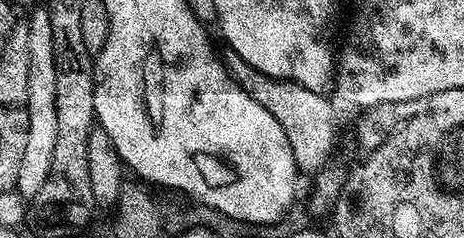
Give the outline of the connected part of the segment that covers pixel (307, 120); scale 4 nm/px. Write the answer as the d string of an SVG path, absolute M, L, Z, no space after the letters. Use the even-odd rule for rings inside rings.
M226 49L223 54L225 68L232 75L234 82L242 86L283 128L287 136L287 144L291 144L291 152L295 156L295 164L302 175L316 176L326 169L329 157L333 154L333 145L337 142L337 114L333 106L324 97L322 91L303 88L288 78L272 78L259 72L247 60L240 58L234 50Z

